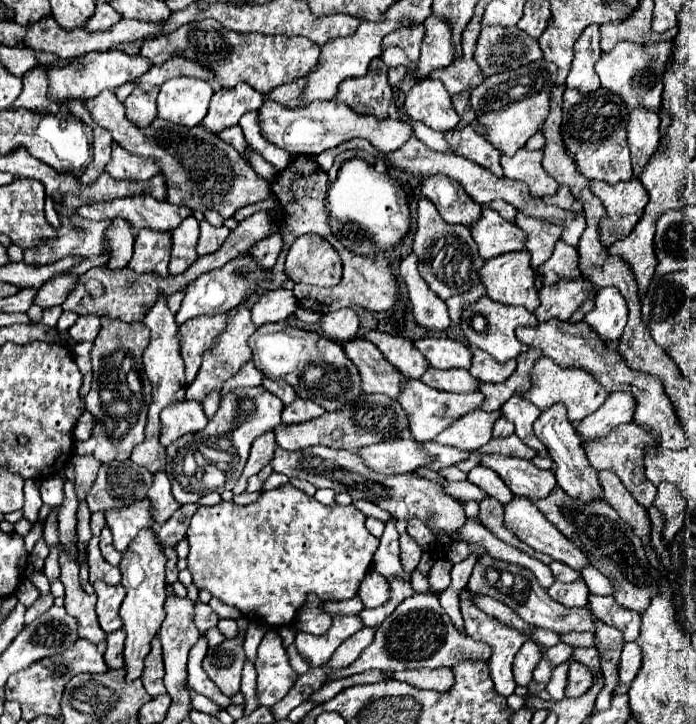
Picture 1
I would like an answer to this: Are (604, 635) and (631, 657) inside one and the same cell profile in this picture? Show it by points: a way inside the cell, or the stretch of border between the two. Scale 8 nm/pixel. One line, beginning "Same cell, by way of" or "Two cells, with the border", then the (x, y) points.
Two cells, with the border (614, 694), (614, 690), (616, 689), (618, 681), (619, 661), (624, 647), (624, 643)

